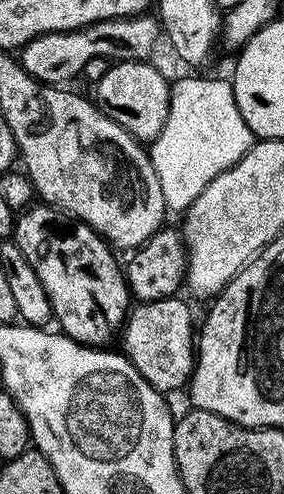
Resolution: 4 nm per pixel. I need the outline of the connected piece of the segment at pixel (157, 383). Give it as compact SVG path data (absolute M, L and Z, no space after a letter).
M175 295L170 296L168 298L160 299L159 301L154 302L141 302L135 304L133 308L131 308L124 326L124 337L126 333L126 349L124 348L125 356L128 358L131 365L134 365L138 368L138 374L141 375L145 381L151 385L153 389L157 389L159 393L163 395L170 395L170 392L173 389L178 389L187 384L190 378L194 376L194 367L196 364L196 321L194 325L194 313L190 310L190 305L186 301L181 301L181 296Z

